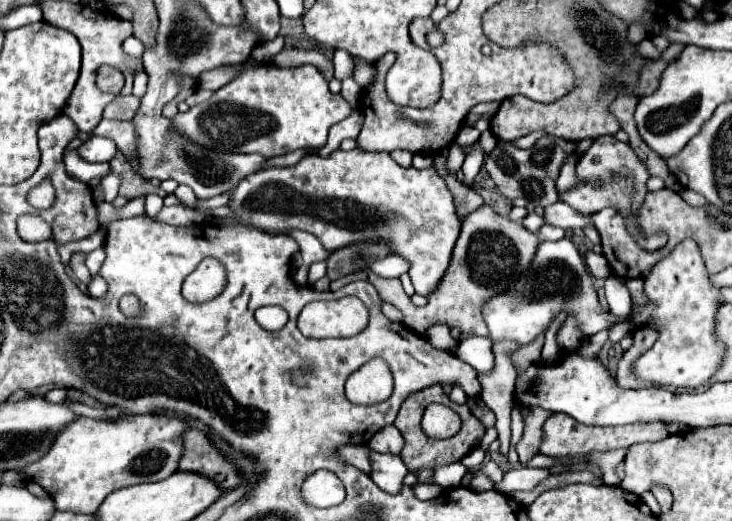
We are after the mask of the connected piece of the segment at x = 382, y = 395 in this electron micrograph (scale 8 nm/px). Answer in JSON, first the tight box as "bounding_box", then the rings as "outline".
{"bounding_box":[346,359,394,405],"outline":[[[372,359],[354,371],[346,381],[346,397],[352,403],[372,405],[386,401],[392,395],[394,381],[388,365],[382,359]]]}

